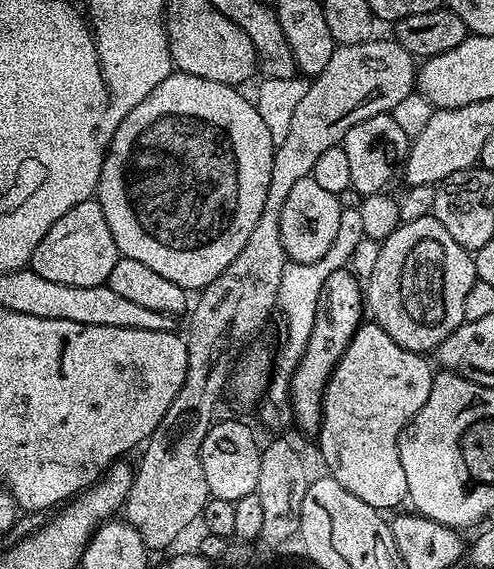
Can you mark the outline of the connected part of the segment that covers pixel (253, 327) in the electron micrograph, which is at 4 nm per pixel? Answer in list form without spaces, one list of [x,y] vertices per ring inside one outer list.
[[[389,37],[377,38],[360,44],[335,45],[332,60],[328,60],[324,72],[313,75],[304,97],[300,100],[300,105],[296,107],[296,112],[292,112],[288,136],[284,136],[284,140],[274,147],[272,176],[268,180],[268,196],[264,200],[264,212],[260,212],[260,220],[256,220],[256,228],[252,228],[244,248],[240,248],[240,256],[236,256],[236,260],[232,260],[232,264],[228,264],[228,268],[224,268],[224,272],[220,272],[220,276],[216,276],[212,284],[208,284],[201,290],[197,295],[198,303],[195,304],[194,311],[192,311],[193,306],[189,311],[190,334],[185,335],[188,372],[184,376],[184,384],[180,392],[176,392],[176,400],[172,400],[168,412],[164,412],[164,420],[160,420],[158,427],[141,447],[142,459],[134,470],[132,488],[128,492],[124,507],[125,521],[133,524],[136,532],[140,532],[147,551],[155,552],[154,550],[162,550],[165,546],[172,545],[193,522],[197,523],[201,519],[204,504],[211,497],[208,480],[204,480],[202,467],[204,436],[216,421],[214,409],[218,406],[218,397],[221,396],[222,389],[225,386],[227,389],[232,363],[239,357],[243,347],[250,344],[245,342],[252,341],[261,332],[262,325],[269,320],[270,313],[275,313],[280,276],[283,275],[284,266],[288,261],[280,240],[280,212],[284,212],[284,200],[288,200],[288,192],[292,192],[296,180],[304,180],[313,175],[316,156],[320,156],[320,152],[328,148],[339,145],[348,128],[360,124],[360,120],[368,120],[377,114],[391,113],[396,108],[396,104],[404,100],[404,96],[415,93],[416,60],[399,42]]]

